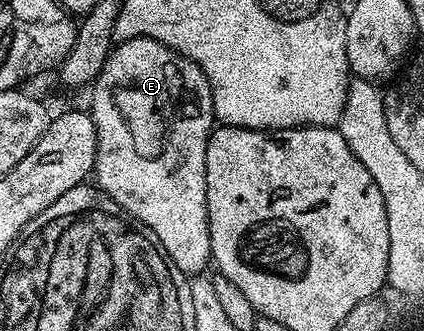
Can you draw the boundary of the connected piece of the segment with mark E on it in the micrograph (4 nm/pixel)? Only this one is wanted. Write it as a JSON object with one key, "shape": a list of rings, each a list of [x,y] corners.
{"shape":[[[127,39],[118,42],[113,50],[109,52],[103,69],[97,74],[91,84],[93,90],[93,107],[91,114],[93,124],[97,130],[97,160],[93,166],[95,172],[95,183],[106,195],[111,196],[119,204],[121,210],[127,215],[140,221],[146,227],[148,234],[161,243],[162,249],[167,257],[187,277],[197,277],[202,274],[205,266],[211,263],[211,237],[209,236],[209,214],[207,213],[207,173],[205,162],[207,161],[207,141],[209,134],[215,126],[213,114],[213,94],[207,77],[187,57],[175,53],[167,45],[163,45],[154,39]]]}

